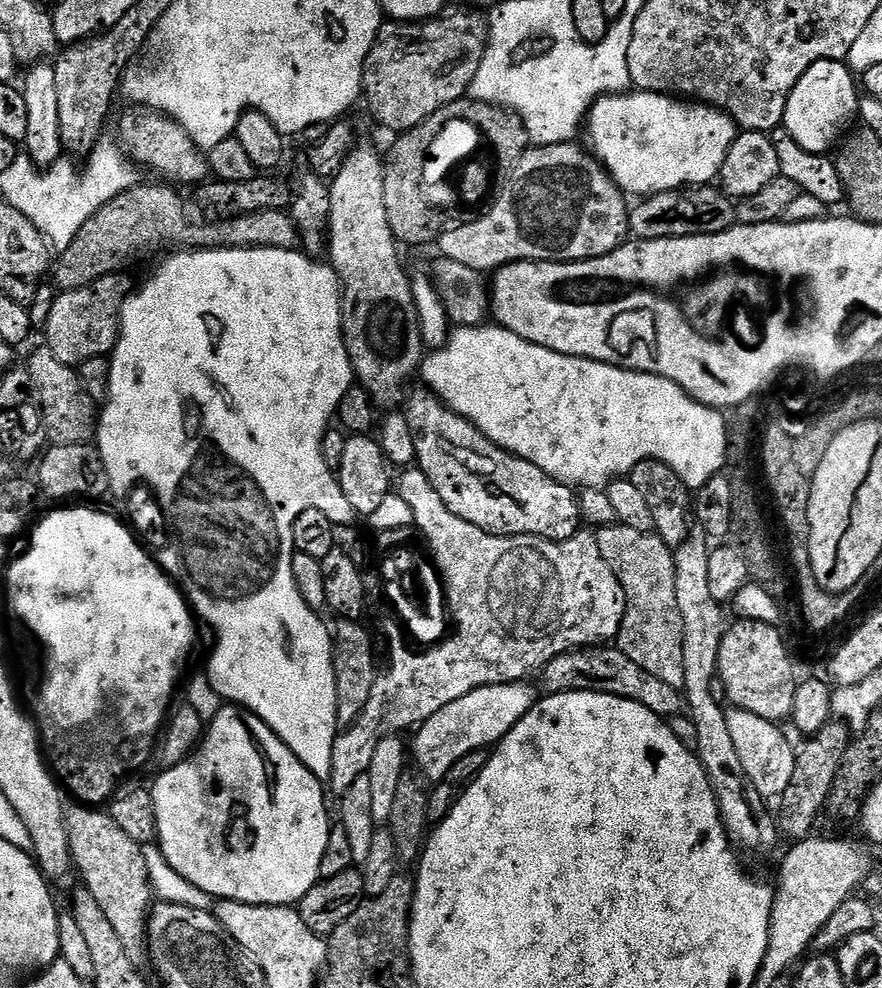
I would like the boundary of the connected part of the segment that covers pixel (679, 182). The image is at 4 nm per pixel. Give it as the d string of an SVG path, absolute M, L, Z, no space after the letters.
M639 90L629 91L627 94L609 94L601 96L592 106L592 111L586 117L586 136L588 132L587 143L590 145L590 151L597 160L603 164L604 168L612 176L613 182L623 190L629 197L647 198L657 196L659 192L674 192L683 189L685 186L708 186L719 177L720 168L724 165L726 154L730 150L730 146L738 135L738 126L728 117L725 112L718 108L713 108L707 104L699 102L689 102L684 98L673 98L668 94L658 92L641 92Z

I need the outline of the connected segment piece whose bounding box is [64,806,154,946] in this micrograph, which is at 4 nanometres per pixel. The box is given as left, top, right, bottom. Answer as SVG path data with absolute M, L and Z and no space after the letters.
M75 806L67 809L64 821L68 827L68 837L72 850L72 861L75 871L80 872L83 887L94 894L98 906L102 906L102 914L106 914L106 919L110 921L110 926L114 926L114 931L118 933L118 938L129 946L144 944L146 940L146 929L148 926L148 913L154 904L154 893L150 874L146 872L146 858L142 845L134 842L134 838L128 837L117 824L114 818L108 816L107 811L96 806Z

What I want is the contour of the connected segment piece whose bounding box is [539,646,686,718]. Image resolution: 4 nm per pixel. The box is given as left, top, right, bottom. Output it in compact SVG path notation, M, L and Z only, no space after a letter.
M585 646L579 650L563 652L562 655L555 656L539 673L539 676L541 684L539 687L541 689L544 687L543 691L548 694L554 692L605 692L611 696L626 698L630 702L638 702L638 706L646 706L646 710L650 710L661 718L679 716L686 708L681 689L654 678L654 674L642 670L642 666L630 662L630 658L626 658L626 654L622 654L619 647L616 646Z

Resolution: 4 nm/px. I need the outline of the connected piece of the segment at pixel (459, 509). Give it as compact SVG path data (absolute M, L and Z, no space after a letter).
M431 390L413 391L406 400L406 415L416 450L415 463L419 471L430 478L430 486L438 490L438 498L458 518L478 526L495 536L540 536L543 540L568 540L581 531L580 501L567 484L559 484L550 474L538 470L513 452L499 448L486 434L482 434L466 418L454 414Z

